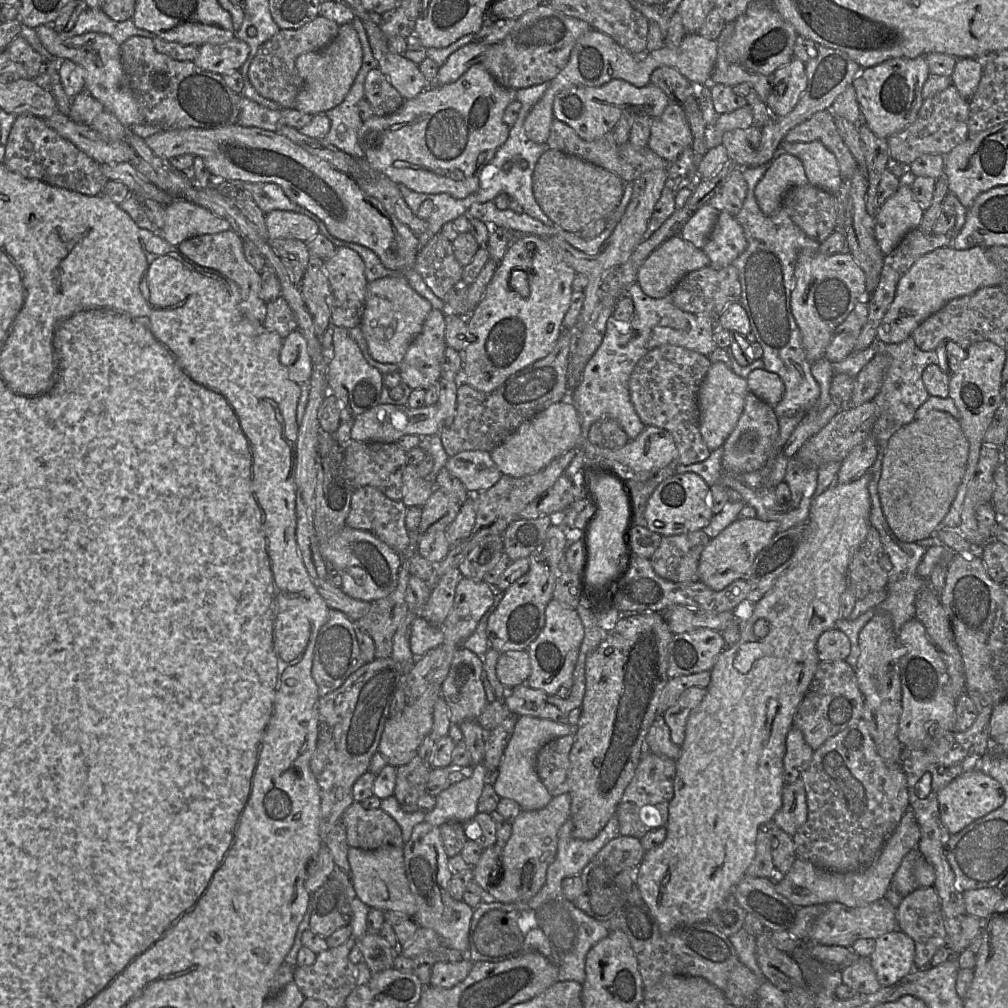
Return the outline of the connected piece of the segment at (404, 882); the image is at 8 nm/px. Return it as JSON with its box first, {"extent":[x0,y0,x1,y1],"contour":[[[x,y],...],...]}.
{"extent":[348,846,417,915],"contour":[[[383,846],[376,850],[348,849],[351,881],[359,899],[370,908],[384,912],[402,912],[415,915],[417,902],[406,876],[404,850],[399,846]]]}

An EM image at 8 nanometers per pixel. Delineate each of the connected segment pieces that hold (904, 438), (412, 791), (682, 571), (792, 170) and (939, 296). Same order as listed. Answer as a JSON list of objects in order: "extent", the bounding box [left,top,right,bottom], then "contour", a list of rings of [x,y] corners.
[{"extent":[878,410,969,543],"contour":[[[939,410],[930,411],[923,418],[915,419],[911,423],[902,427],[890,438],[882,461],[882,470],[881,470],[881,477],[878,485],[878,492],[886,520],[890,528],[892,529],[892,531],[894,532],[894,534],[897,536],[899,540],[906,543],[920,542],[924,539],[930,538],[933,535],[935,535],[935,533],[940,527],[945,527],[942,526],[943,520],[948,514],[950,507],[957,495],[959,485],[961,484],[961,481],[966,471],[968,455],[969,455],[969,441],[960,423],[950,413],[945,411],[939,411]]]},{"extent":[394,755,432,813],"contour":[[[416,755],[409,763],[396,767],[394,795],[401,808],[408,813],[418,811],[418,799],[426,793],[432,767]]]},{"extent":[650,530,710,583],"contour":[[[703,530],[663,536],[650,558],[651,565],[663,579],[678,583],[697,582],[700,556],[710,540]]]},{"extent":[755,153,807,216],"contour":[[[788,153],[776,155],[755,188],[760,210],[766,216],[774,215],[790,188],[807,183],[804,166],[797,157]]]},{"extent":[877,246,1000,344],"contour":[[[975,246],[966,250],[952,247],[937,248],[921,256],[900,279],[895,298],[877,330],[877,340],[885,344],[897,344],[911,336],[913,331],[928,317],[938,312],[950,300],[970,295],[980,288],[999,284],[1000,272],[987,257],[987,249]]]}]

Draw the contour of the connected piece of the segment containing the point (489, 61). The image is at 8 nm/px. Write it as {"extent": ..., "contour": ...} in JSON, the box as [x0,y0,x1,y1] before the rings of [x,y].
{"extent":[480,3,590,90],"contour":[[[543,3],[518,18],[512,31],[501,42],[491,45],[480,63],[505,88],[518,90],[550,82],[568,63],[577,40],[590,29],[587,22],[567,16]]]}

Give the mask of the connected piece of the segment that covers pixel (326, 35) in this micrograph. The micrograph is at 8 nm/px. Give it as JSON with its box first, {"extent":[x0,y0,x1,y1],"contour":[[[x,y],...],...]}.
{"extent":[248,15,339,109],"contour":[[[318,15],[301,28],[280,29],[258,48],[248,70],[250,83],[261,96],[276,102],[282,109],[294,108],[296,96],[303,87],[303,80],[295,65],[296,59],[301,54],[327,47],[338,34],[339,27],[333,20]]]}

